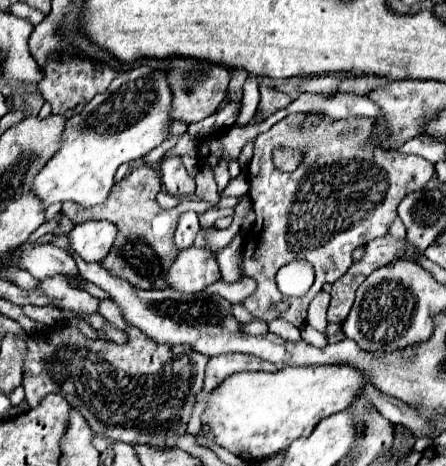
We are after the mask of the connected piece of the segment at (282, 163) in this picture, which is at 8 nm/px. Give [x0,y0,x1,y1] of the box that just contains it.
[274,149,302,171]

